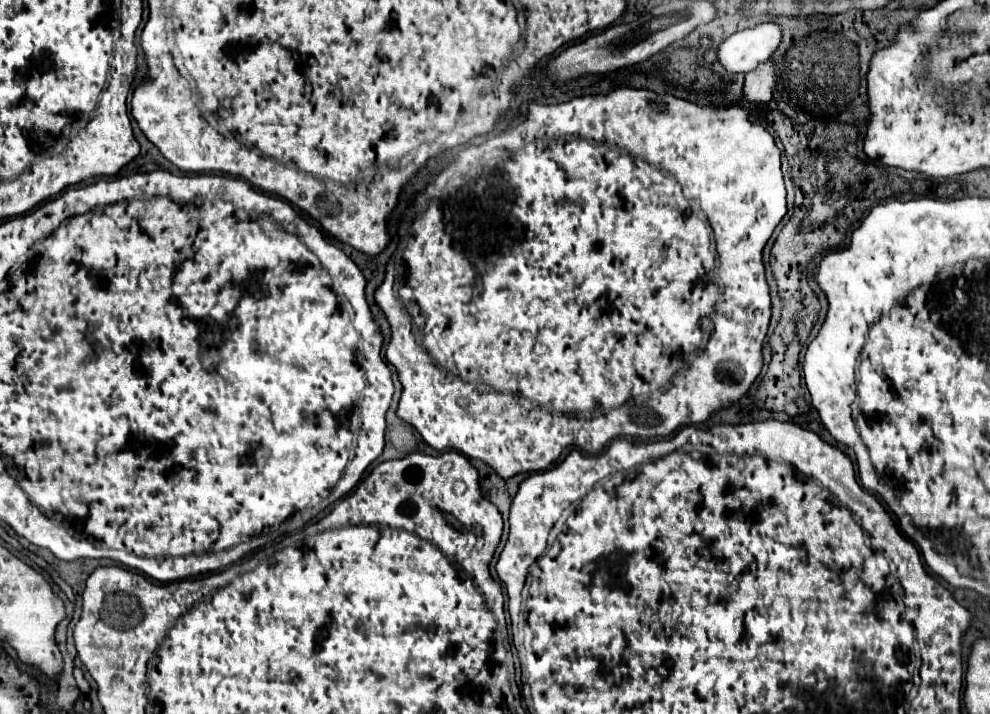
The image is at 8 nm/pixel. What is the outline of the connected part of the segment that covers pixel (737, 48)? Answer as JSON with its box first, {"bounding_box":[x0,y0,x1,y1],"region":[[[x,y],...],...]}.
{"bounding_box":[716,23,782,73],"region":[[[760,23],[724,39],[716,49],[716,57],[728,73],[748,73],[770,57],[780,37],[782,31],[776,23]]]}

